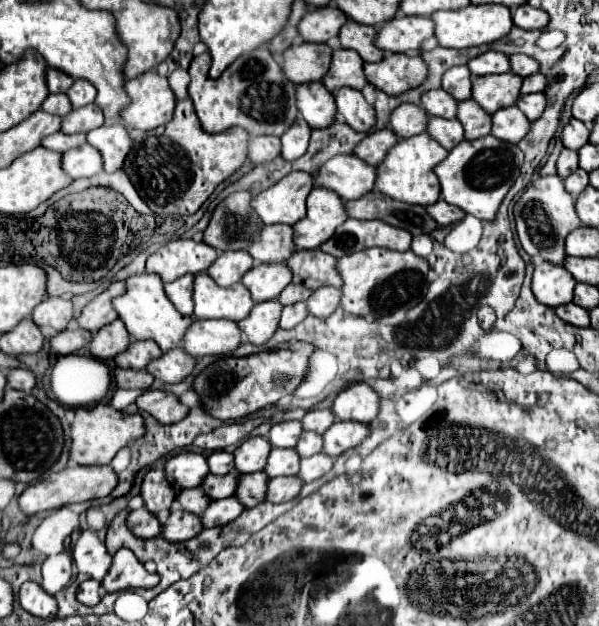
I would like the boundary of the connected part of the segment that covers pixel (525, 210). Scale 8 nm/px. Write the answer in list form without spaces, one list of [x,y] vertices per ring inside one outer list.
[[[557,175],[539,177],[533,181],[525,193],[515,203],[515,223],[517,223],[517,235],[521,241],[521,247],[531,257],[541,257],[549,263],[563,265],[567,253],[565,253],[565,237],[567,233],[581,227],[581,221],[575,213],[575,199],[565,191],[563,181]]]

